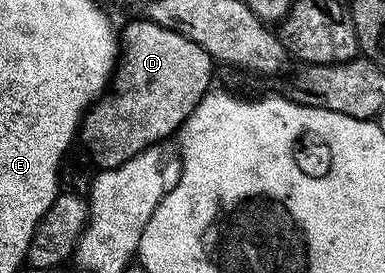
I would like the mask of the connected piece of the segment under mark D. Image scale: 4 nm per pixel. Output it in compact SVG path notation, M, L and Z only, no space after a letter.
M143 19L144 21L132 21L125 29L122 29L122 48L118 60L124 64L122 69L115 69L112 75L112 80L109 81L107 89L88 106L80 123L78 130L78 141L84 144L86 152L92 156L91 164L100 169L113 169L122 163L126 163L130 159L134 159L134 155L138 155L142 151L149 149L151 145L158 145L169 140L168 136L175 134L177 130L184 124L184 120L192 114L194 107L198 107L198 103L207 95L209 89L213 88L214 81L212 81L212 68L214 62L209 53L202 47L198 47L198 43L194 43L190 39L186 39L186 35L182 35L178 31L174 31L170 27L162 27L158 23L154 23L150 19Z

